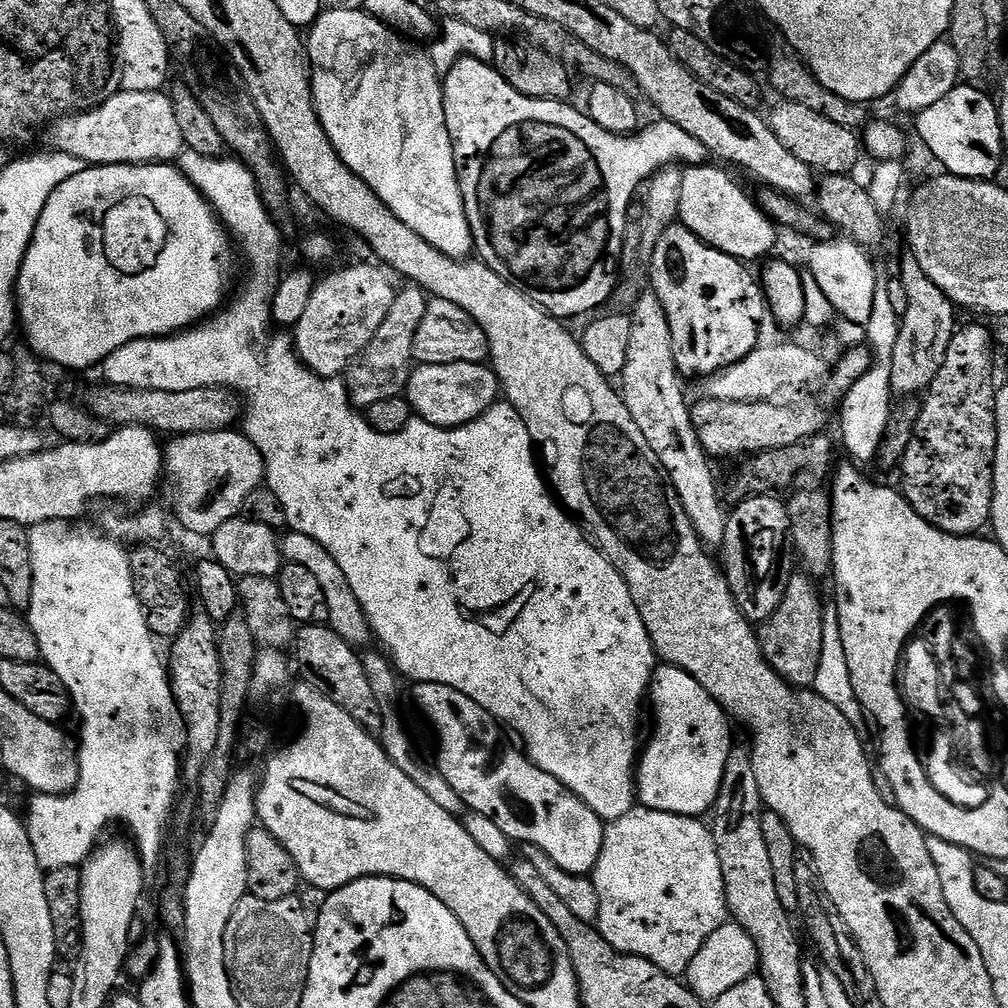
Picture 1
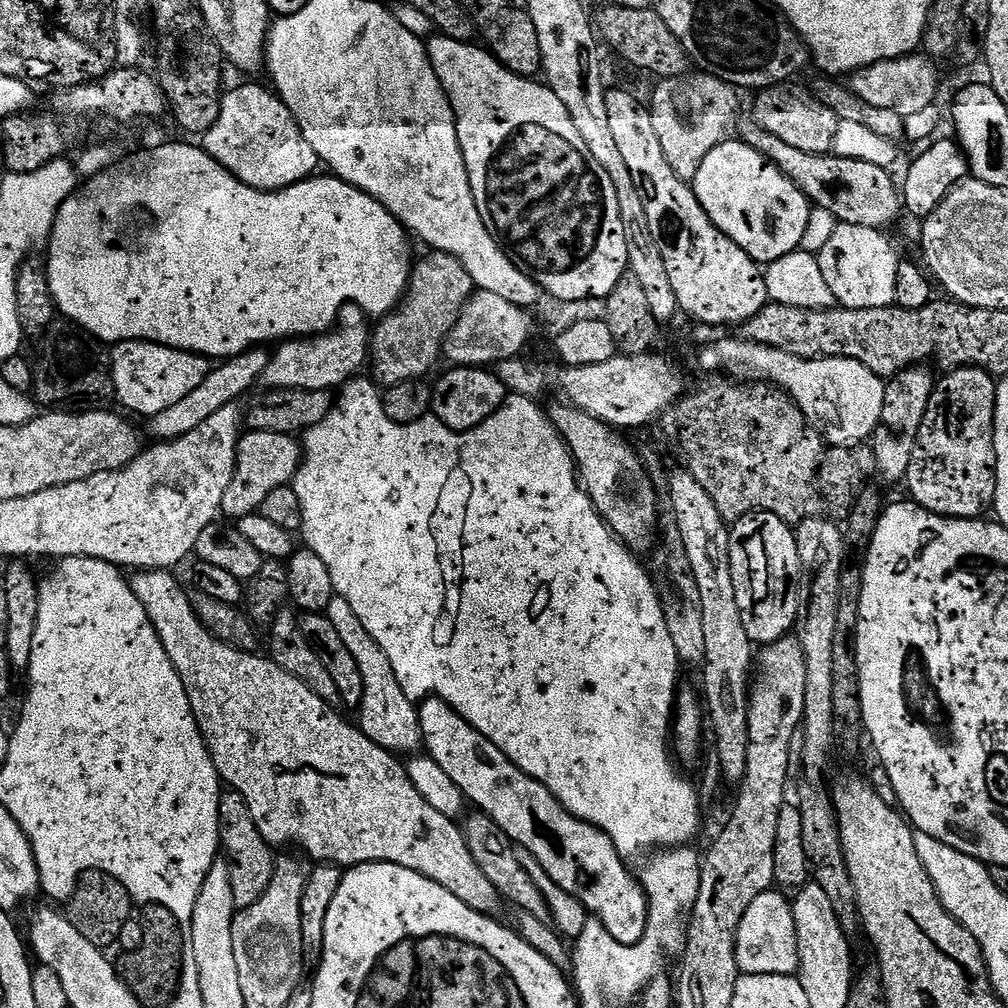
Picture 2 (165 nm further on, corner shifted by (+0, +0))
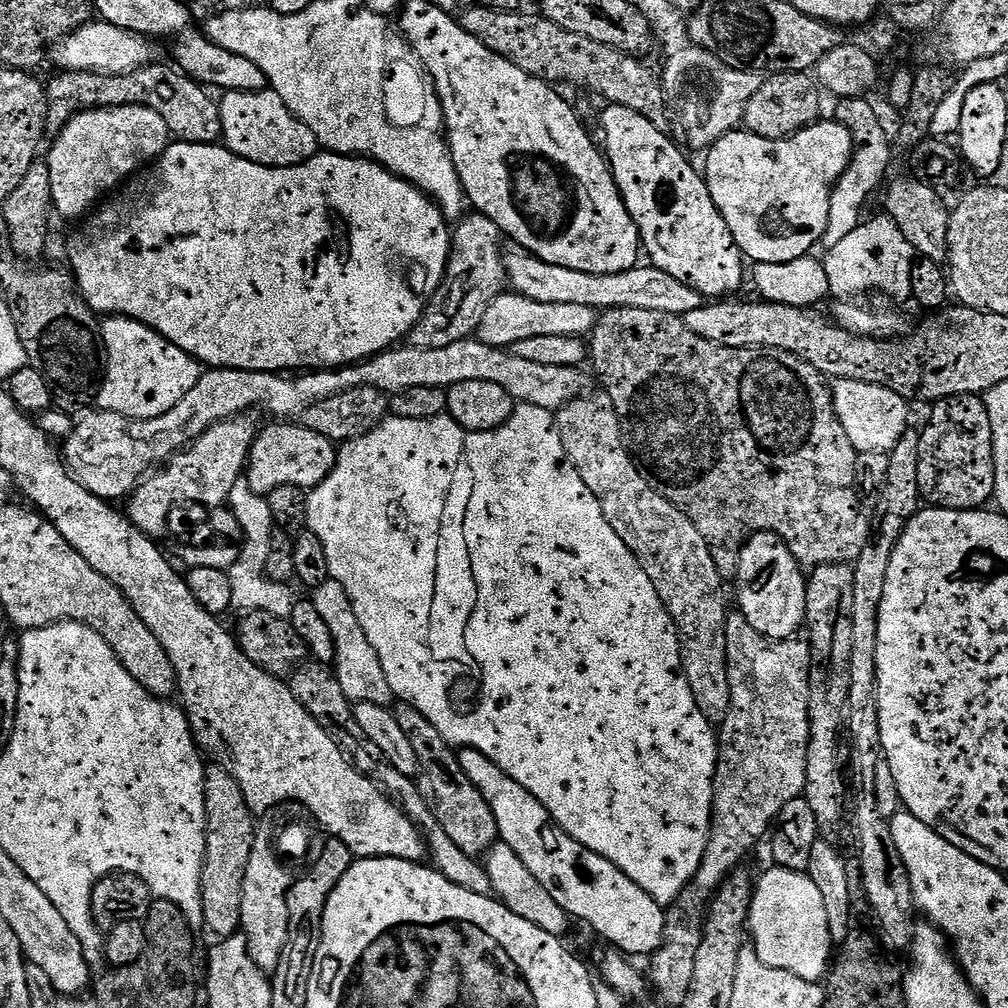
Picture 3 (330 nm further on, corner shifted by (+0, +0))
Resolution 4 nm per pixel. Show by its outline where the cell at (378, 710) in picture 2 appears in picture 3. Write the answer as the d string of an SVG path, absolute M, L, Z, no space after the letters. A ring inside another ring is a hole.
M331 578L322 582L311 589L310 599L314 610L318 610L318 614L322 614L322 619L326 621L326 626L330 626L336 651L334 671L338 678L338 686L342 686L342 694L346 694L346 698L356 704L370 702L383 708L389 707L394 700L390 682L386 682L382 662L378 662L378 654L374 646L370 646L370 638L366 638L366 630L362 630L358 614L354 614L354 606L350 606L350 594L346 594L342 582Z

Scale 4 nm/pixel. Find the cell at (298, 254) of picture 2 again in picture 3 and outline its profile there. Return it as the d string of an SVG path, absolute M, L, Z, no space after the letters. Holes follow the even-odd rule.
M183 142L169 143L168 149L158 157L155 162L149 163L143 170L137 171L117 191L109 195L103 201L102 206L97 207L79 225L80 229L73 234L68 240L68 260L70 271L76 278L76 285L79 286L80 292L84 295L84 300L97 314L109 316L129 316L132 320L142 322L150 326L162 338L166 338L172 343L173 348L186 350L201 365L213 368L229 368L230 370L246 370L247 372L274 372L277 374L287 373L288 368L300 368L296 370L331 370L334 368L347 368L353 364L359 364L377 356L380 352L389 351L397 342L403 341L412 328L422 318L424 308L428 304L428 299L438 290L438 286L444 280L444 271L448 269L448 254L452 250L452 232L450 231L449 221L446 219L440 207L436 205L431 196L425 196L420 189L416 188L409 180L403 180L400 176L395 176L388 168L383 168L371 158L361 158L358 156L340 156L337 152L321 150L316 153L314 158L310 158L301 164L295 164L293 168L271 168L262 166L258 162L250 162L238 154L225 148L223 143L218 144L186 144Z

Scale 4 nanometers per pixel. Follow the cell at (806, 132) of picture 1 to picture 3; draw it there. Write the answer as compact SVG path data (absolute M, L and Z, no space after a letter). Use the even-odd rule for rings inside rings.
M774 72L771 73L762 82L761 89L758 90L749 104L745 108L743 118L743 127L749 132L758 134L762 138L770 138L777 140L778 138L786 138L794 135L798 130L810 127L811 124L817 123L821 119L820 113L820 96L822 97L822 89L815 79L806 72Z

